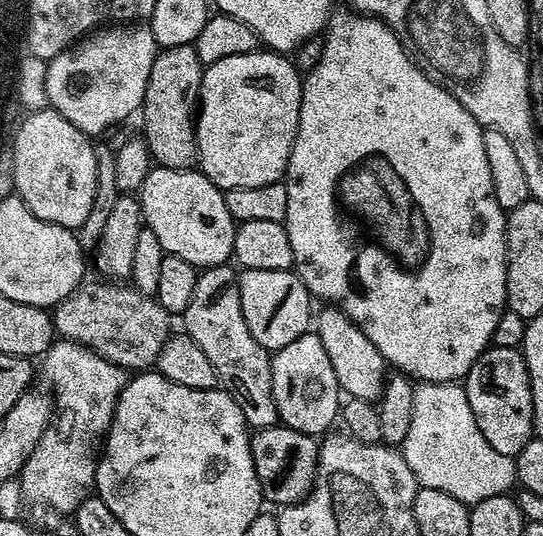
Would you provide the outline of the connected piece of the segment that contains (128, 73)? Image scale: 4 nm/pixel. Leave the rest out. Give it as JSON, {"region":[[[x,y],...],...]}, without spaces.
{"region":[[[142,23],[133,27],[102,27],[83,36],[60,55],[49,58],[46,67],[46,100],[49,108],[64,115],[68,123],[87,135],[102,133],[105,129],[120,124],[125,117],[130,117],[133,113],[135,116],[141,110],[155,52],[152,31]]]}

